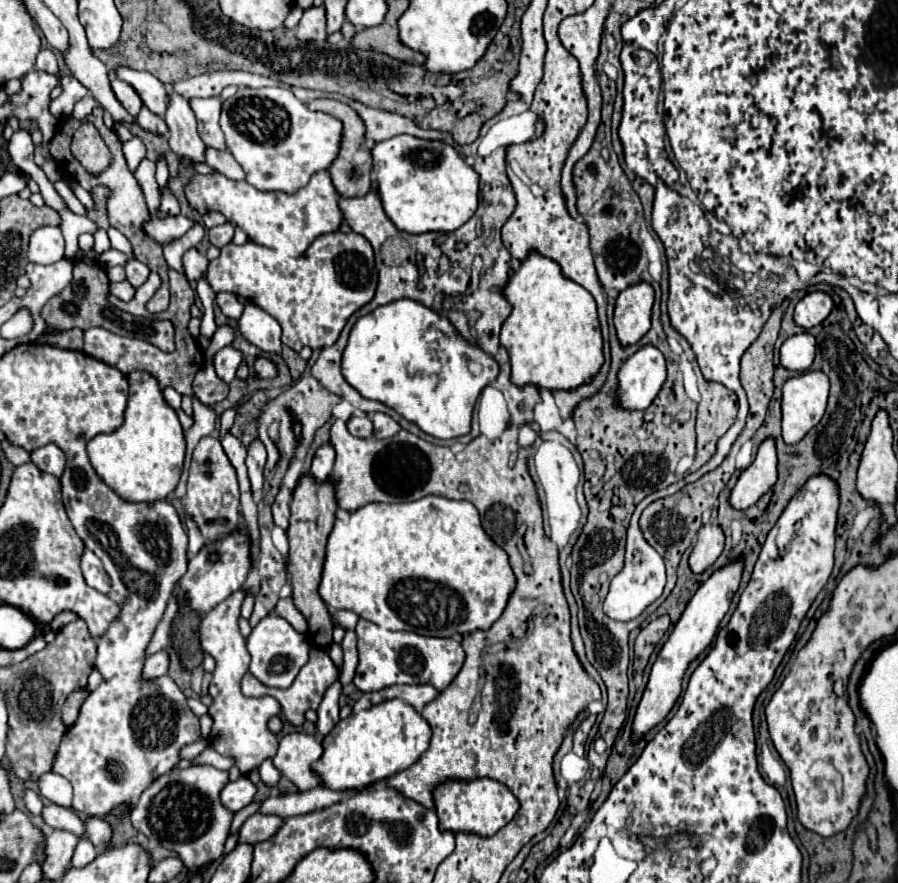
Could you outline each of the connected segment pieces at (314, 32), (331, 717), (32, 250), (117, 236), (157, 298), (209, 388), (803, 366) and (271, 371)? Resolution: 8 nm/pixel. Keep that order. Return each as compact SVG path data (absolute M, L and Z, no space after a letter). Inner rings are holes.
M324 5L304 9L304 15L296 27L296 37L300 41L324 41L328 37Z
M334 681L326 689L326 693L322 697L322 703L318 707L318 723L316 723L316 731L320 735L326 735L338 723L338 699L340 699L340 693L342 693L342 683Z
M40 227L30 237L28 259L32 263L48 265L64 257L64 237L60 227Z
M110 227L110 229L108 229L108 237L110 237L110 243L112 243L112 249L122 251L122 253L126 253L126 255L132 255L130 241L126 239L126 235L124 235L124 233L120 233L118 229Z
M155 294L146 307L150 313L159 313L168 308L169 302L170 294Z
M206 365L204 369L200 369L196 373L192 387L194 387L194 397L200 399L204 405L214 405L214 403L226 399L228 391L230 391L230 385L216 375L212 365Z
M798 333L780 347L780 363L792 371L808 371L816 355L816 339L810 333Z
M256 359L254 367L256 367L258 377L274 377L276 375L276 367L268 359Z

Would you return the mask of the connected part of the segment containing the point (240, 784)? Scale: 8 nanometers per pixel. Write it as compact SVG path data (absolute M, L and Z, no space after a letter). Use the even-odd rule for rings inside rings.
M242 775L240 779L236 779L236 781L230 781L224 789L222 789L222 803L224 803L224 807L228 807L230 811L240 811L242 807L246 807L252 799L254 799L254 795L256 795L256 785L246 777L246 775Z

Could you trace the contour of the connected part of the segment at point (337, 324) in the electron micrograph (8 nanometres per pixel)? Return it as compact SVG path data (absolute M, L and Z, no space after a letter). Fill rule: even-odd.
M336 231L336 233L320 235L308 247L308 251L296 259L280 257L280 253L276 253L274 249L258 245L254 241L248 241L242 247L228 243L226 247L222 247L220 257L210 261L206 279L216 293L228 291L228 293L240 295L252 301L254 305L258 305L260 309L264 309L266 313L270 313L282 327L282 343L294 351L300 351L302 347L324 349L338 341L350 315L356 313L362 305L366 305L374 297L376 283L378 283L378 271L374 267L372 247L362 235Z

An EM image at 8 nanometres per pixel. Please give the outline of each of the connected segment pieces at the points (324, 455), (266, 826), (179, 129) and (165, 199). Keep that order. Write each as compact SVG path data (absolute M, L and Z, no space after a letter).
M330 443L322 445L312 461L312 469L310 473L316 477L316 481L326 481L330 477L330 471L334 467L334 447L330 447Z
M256 811L242 825L238 843L252 843L254 845L254 843L266 841L266 839L270 839L278 831L280 825L282 825L282 817L278 817L278 815L264 815L264 813Z
M170 93L170 103L164 121L170 129L170 149L180 157L180 161L190 167L196 163L204 163L206 145L198 137L194 113L184 97Z
M168 185L162 189L162 203L160 203L160 209L166 211L168 215L178 215L178 213L180 213L178 201L176 201L176 197L172 195L172 191L170 191Z

